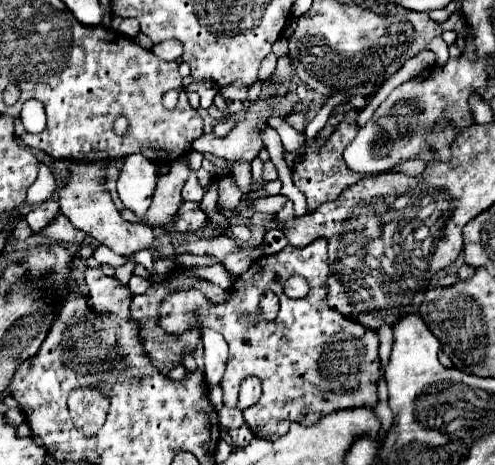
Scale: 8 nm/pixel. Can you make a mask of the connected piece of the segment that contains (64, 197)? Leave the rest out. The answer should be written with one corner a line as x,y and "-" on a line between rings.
77,161
77,163
69,165
69,173
71,173
71,179
67,181
67,185
63,189
59,189
61,213
77,229
89,233
99,243
107,245
113,253
127,257
127,263
123,267
119,267
119,271
115,271
115,277
119,277
119,281
127,283
129,277
133,275
133,267
135,267
133,255
137,251
153,245
153,229
143,223
129,223
121,217
121,213
117,211
117,207
113,205
113,201
105,189
105,163
91,163
91,161
79,163

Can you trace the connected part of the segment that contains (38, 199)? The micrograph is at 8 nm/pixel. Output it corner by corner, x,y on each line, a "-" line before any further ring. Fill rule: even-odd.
41,163
41,169
39,169
39,177
35,179
35,183
29,187
27,191
27,197
25,197
25,203
21,205
21,211
27,213
29,209
33,209
35,205
43,203
43,201
49,201
53,199
57,193
57,181
53,177
53,173
49,171
49,167
45,163

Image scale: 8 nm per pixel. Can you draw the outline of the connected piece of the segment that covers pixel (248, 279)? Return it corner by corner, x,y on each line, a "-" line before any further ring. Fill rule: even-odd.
315,239
307,247
291,247
287,245
283,251
275,255
263,255
253,265
237,277
233,289
229,291
229,301
225,303
211,303
199,289
179,289
177,293
167,293
165,299
161,301
159,307
159,325
171,335
185,333
187,331
187,315
189,309
199,311
199,321
221,333
229,345
229,359
227,359
227,369
221,379
223,387
223,403
227,405
227,397
237,397
239,395
239,385
247,377
257,377
263,387
261,399
251,405
249,409
243,411
247,425
257,437
263,439
275,439
283,437
289,431
289,425
293,421
303,423
303,425
313,425
325,415
339,411
339,409
355,409
355,407
367,407
373,409
377,405
377,379
379,379
379,337
375,331
365,329
361,325
355,325
353,321
347,321
347,317
339,317
333,309
327,307
325,303
325,293
327,293
327,273
329,273
329,257
327,257
327,241
-
301,275
309,281
309,295
303,299
291,299
283,293
283,285
289,277
-
269,289
275,291
275,295
281,301
281,309
277,319
273,321
259,321
255,325
247,325
243,319
249,317
249,313
257,313
259,307
259,297
261,293

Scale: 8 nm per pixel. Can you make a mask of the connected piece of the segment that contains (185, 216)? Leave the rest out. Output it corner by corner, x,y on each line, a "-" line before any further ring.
183,201
179,207
179,225
175,225
175,229
179,229
179,233
191,233
203,227
205,221
207,221
207,213
201,209
199,203

